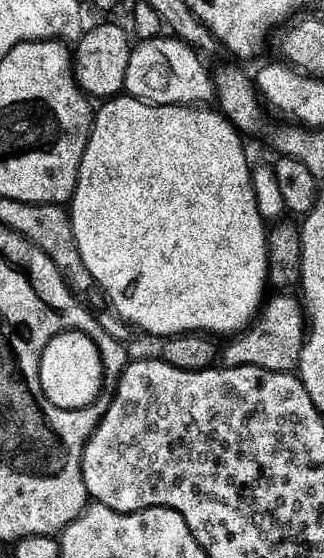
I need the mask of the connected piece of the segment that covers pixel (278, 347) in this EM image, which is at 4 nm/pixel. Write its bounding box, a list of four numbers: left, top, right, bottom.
[221,293,305,371]

